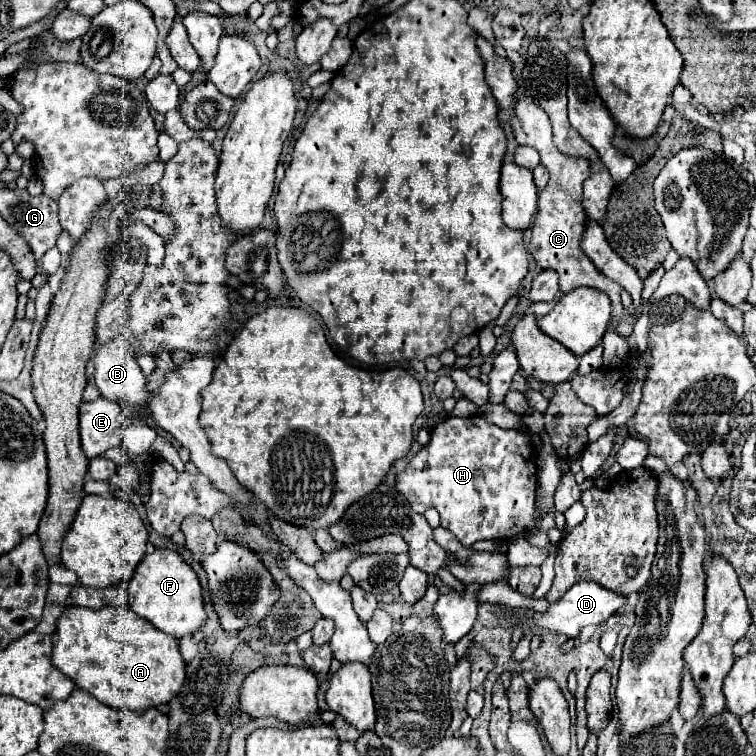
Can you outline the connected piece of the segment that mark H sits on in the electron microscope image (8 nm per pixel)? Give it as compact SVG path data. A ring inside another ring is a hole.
M480 415L450 417L438 423L430 443L416 453L402 473L396 475L396 489L418 513L424 513L428 507L438 509L442 527L452 531L464 547L472 547L482 539L508 541L530 527L538 527L540 531L554 527L552 513L546 513L542 519L536 517L536 453L532 451L528 437L516 429L500 429Z

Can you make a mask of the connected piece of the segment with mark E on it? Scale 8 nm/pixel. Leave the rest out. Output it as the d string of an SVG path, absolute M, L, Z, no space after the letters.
M104 397L80 403L80 441L88 459L102 455L106 449L120 445L128 417L120 403Z

